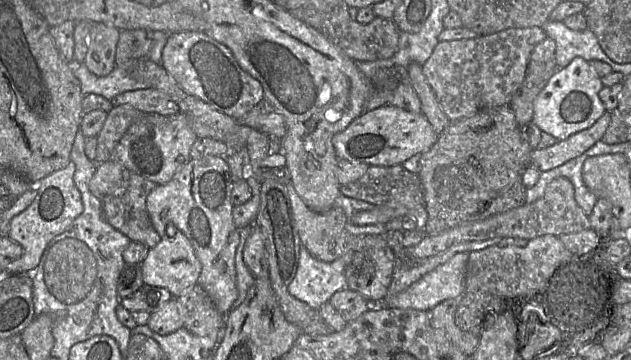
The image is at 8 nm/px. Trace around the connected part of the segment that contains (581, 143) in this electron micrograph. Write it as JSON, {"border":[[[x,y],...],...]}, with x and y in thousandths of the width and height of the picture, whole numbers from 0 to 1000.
{"border":[[[960,306],[935,353],[886,389],[867,411],[843,414],[840,456],[856,478],[862,478],[921,431],[952,389],[968,336],[968,317]]]}

